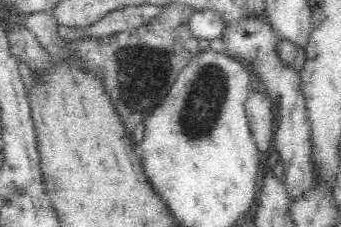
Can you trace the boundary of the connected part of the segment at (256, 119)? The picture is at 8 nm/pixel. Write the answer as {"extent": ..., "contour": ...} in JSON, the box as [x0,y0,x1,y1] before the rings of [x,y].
{"extent":[245,90,274,157],"contour":[[[251,90],[245,105],[248,124],[254,134],[252,139],[256,140],[260,155],[266,157],[270,153],[269,147],[273,136],[272,126],[274,125],[271,98],[262,91]]]}

